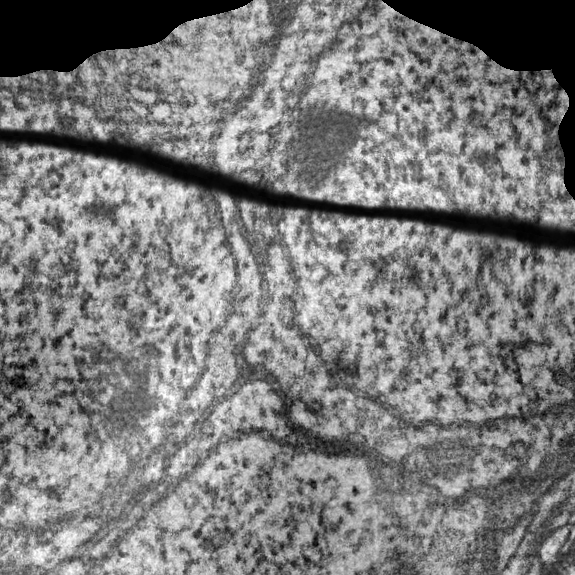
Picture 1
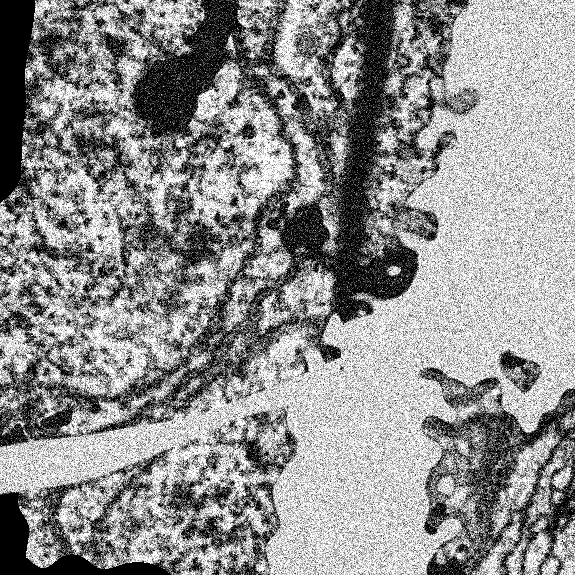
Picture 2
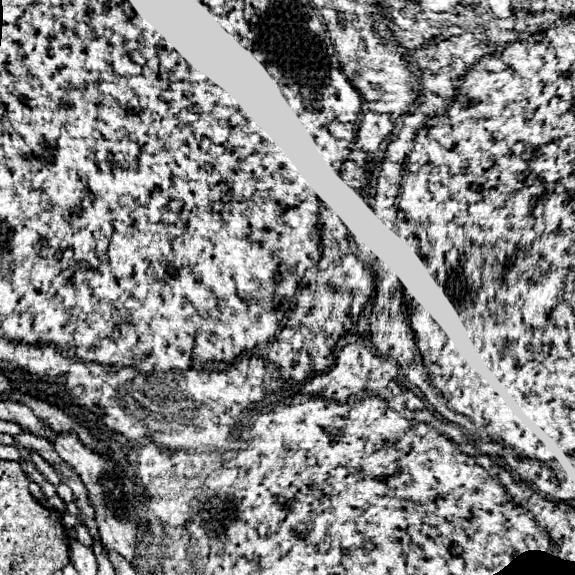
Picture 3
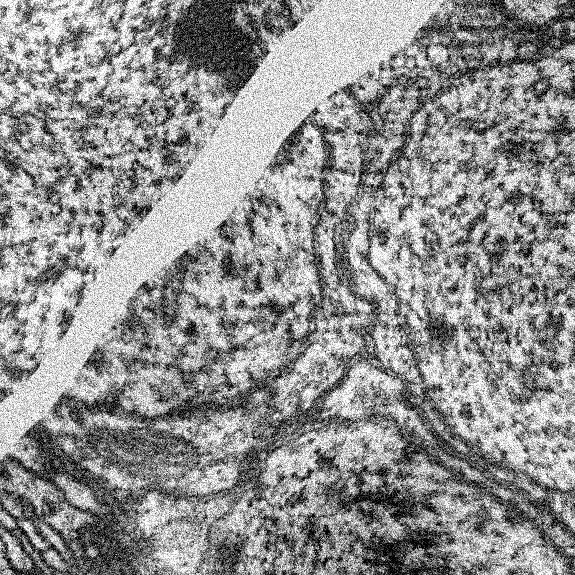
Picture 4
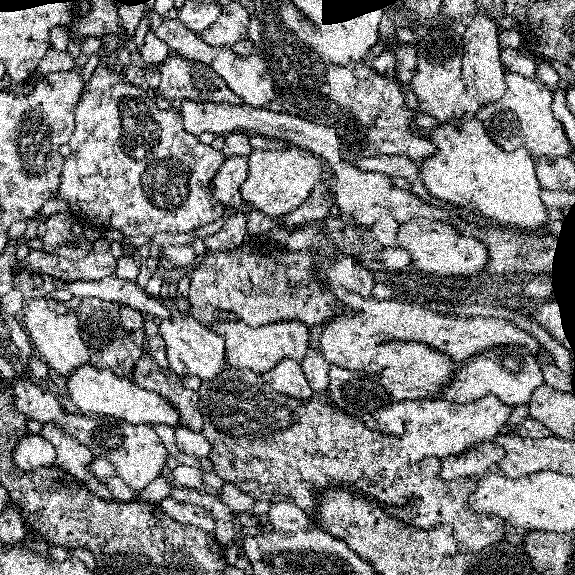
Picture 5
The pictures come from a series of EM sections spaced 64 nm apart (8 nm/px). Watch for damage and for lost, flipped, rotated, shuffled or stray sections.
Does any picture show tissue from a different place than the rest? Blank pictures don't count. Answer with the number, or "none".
5

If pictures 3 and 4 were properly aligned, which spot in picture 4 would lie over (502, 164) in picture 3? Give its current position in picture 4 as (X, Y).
(454, 216)

